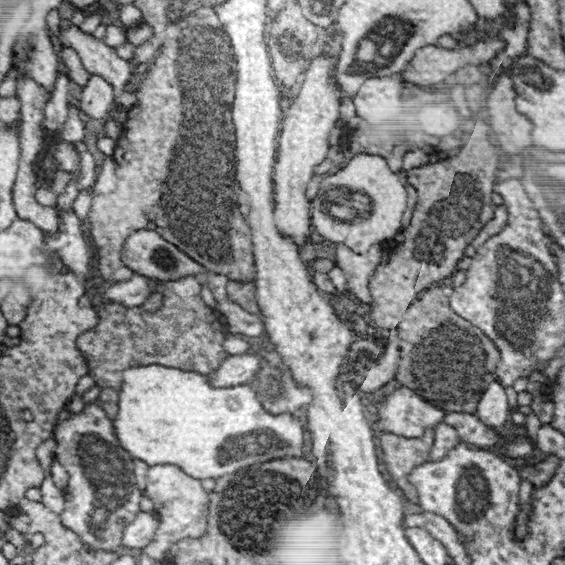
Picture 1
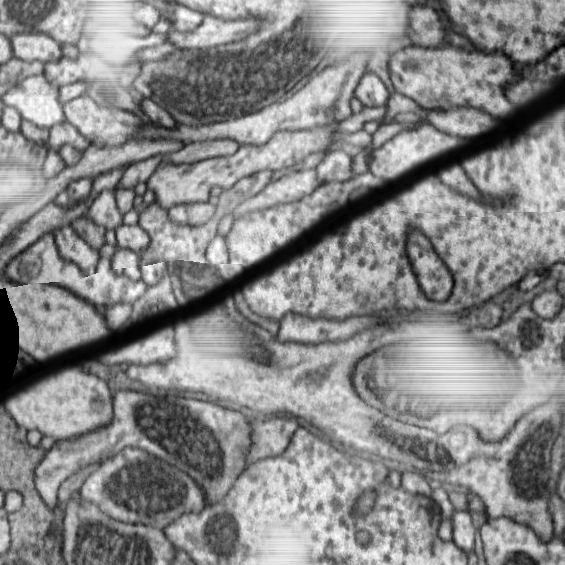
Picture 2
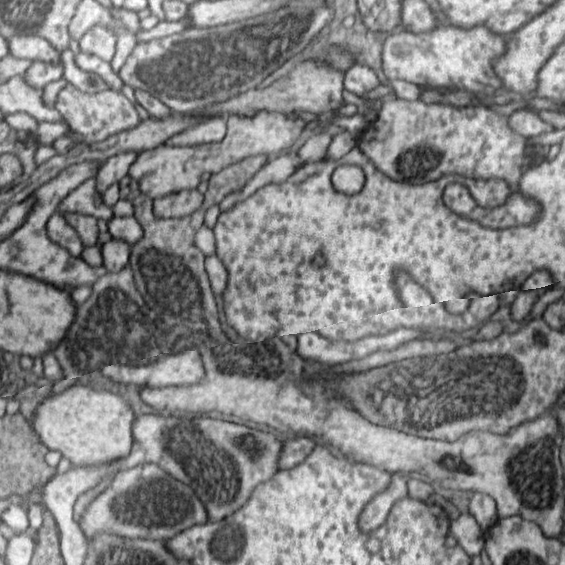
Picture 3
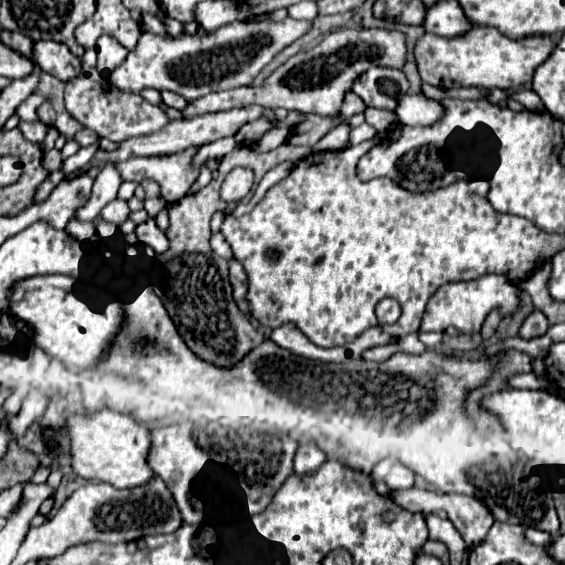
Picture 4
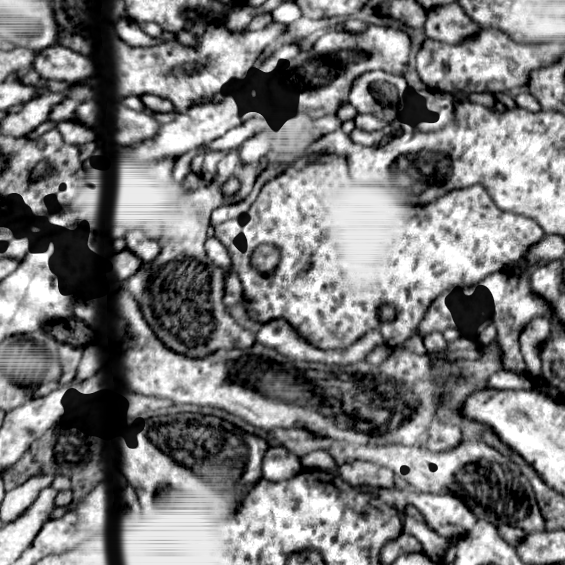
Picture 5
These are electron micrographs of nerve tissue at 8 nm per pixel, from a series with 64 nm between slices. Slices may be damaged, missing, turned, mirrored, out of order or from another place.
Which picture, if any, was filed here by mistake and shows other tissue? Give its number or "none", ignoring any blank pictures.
1

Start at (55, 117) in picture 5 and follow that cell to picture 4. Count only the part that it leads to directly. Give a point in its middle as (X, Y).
(27, 112)

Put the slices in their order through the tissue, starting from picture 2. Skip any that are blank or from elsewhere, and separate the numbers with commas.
2, 3, 4, 5

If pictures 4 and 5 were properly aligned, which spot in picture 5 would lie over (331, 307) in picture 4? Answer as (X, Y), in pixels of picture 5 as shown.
(326, 310)

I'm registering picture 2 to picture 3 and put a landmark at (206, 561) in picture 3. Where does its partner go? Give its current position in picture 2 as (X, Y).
(194, 549)

